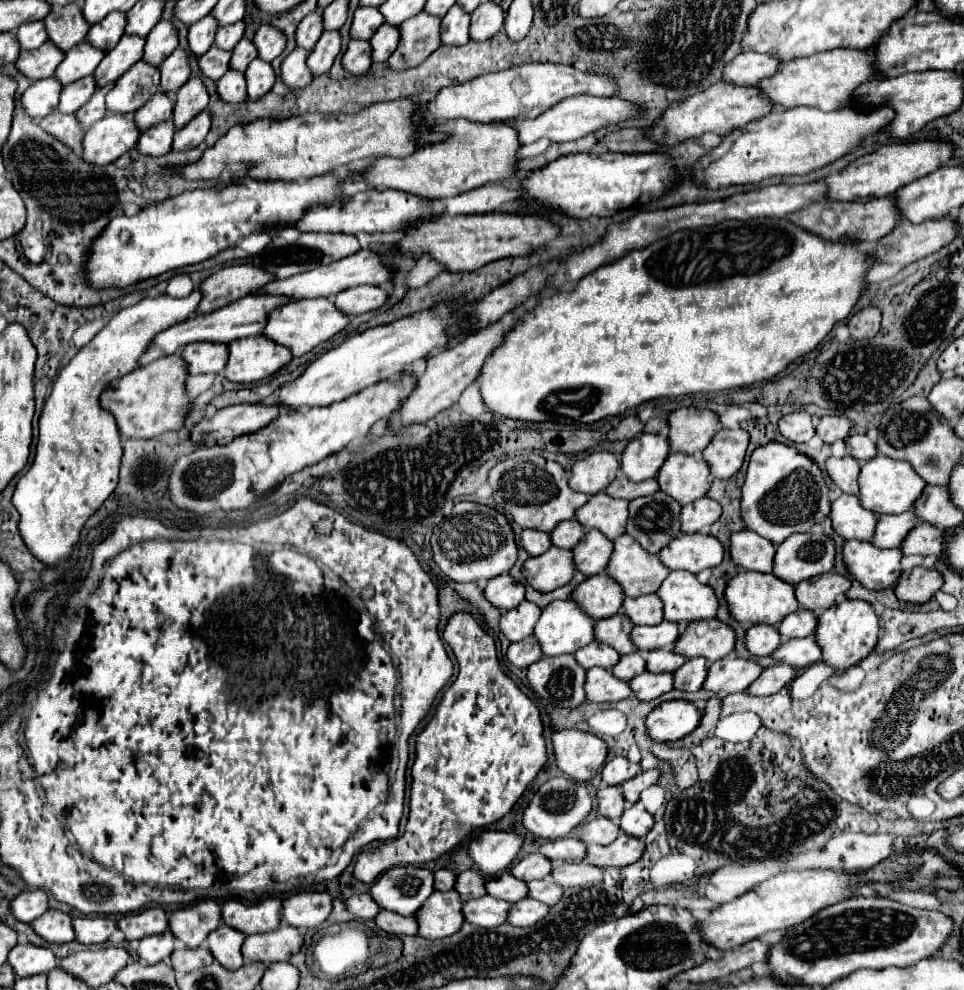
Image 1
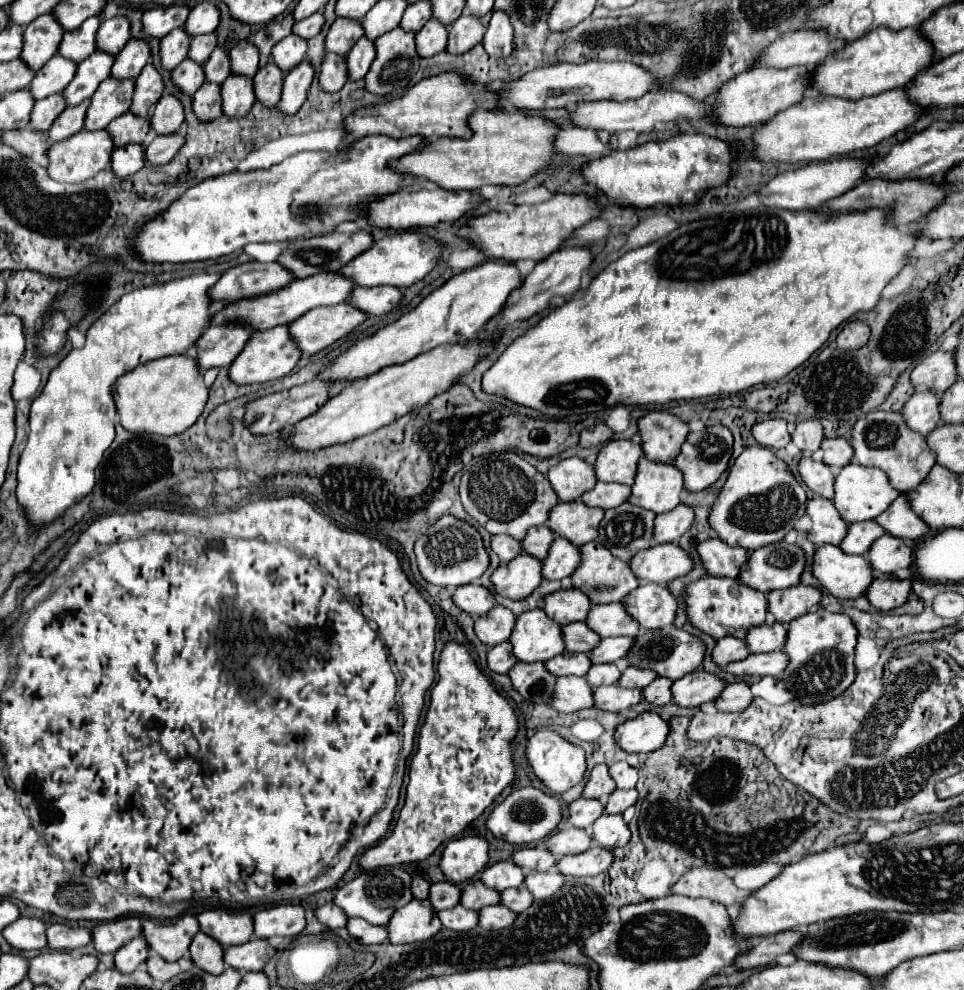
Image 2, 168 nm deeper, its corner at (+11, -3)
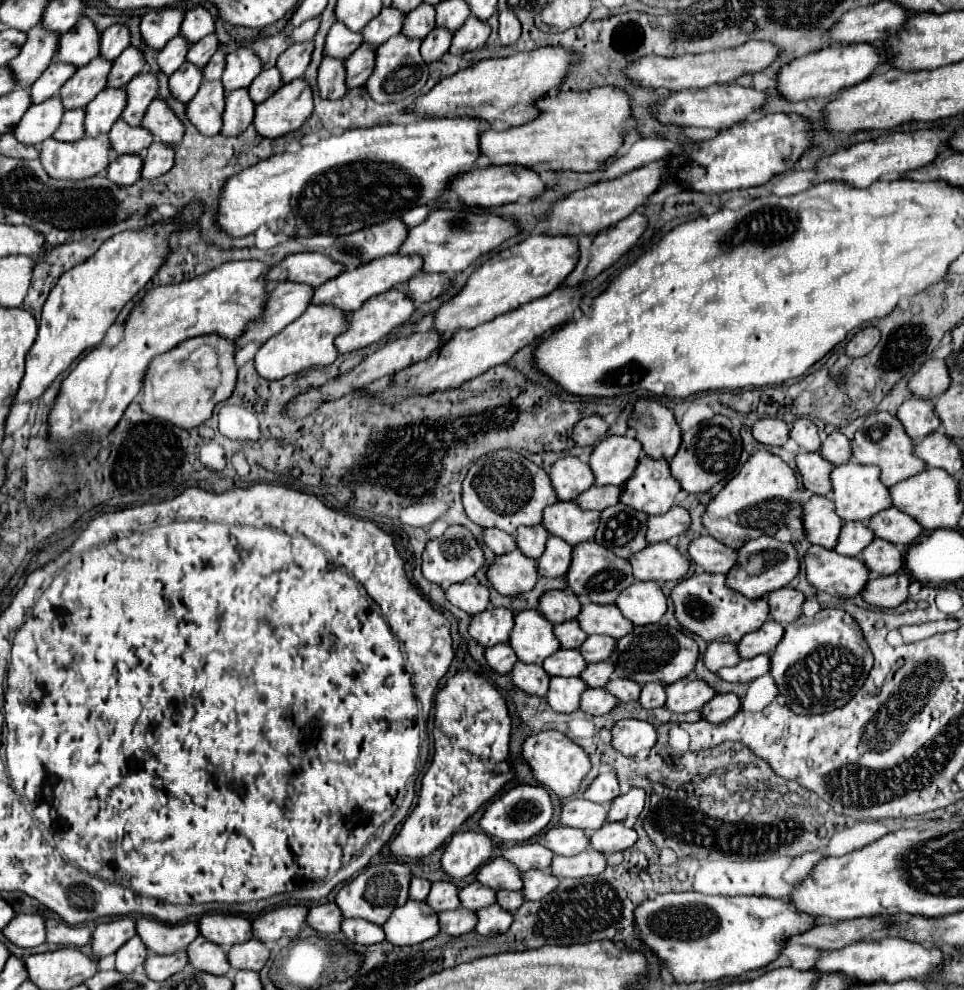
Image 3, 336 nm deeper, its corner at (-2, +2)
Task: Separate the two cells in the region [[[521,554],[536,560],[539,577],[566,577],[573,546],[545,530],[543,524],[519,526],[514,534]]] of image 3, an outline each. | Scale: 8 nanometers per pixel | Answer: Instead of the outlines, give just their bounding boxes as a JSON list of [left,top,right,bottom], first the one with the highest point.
[[514,524,550,559],[536,535,573,577]]

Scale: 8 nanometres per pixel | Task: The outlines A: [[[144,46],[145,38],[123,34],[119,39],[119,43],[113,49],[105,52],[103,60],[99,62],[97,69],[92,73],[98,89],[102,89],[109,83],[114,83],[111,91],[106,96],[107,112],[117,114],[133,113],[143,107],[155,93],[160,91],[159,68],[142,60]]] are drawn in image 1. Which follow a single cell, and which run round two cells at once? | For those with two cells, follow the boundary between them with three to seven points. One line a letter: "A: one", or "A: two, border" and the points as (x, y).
A: two, border (141, 60), (125, 70), (114, 82)

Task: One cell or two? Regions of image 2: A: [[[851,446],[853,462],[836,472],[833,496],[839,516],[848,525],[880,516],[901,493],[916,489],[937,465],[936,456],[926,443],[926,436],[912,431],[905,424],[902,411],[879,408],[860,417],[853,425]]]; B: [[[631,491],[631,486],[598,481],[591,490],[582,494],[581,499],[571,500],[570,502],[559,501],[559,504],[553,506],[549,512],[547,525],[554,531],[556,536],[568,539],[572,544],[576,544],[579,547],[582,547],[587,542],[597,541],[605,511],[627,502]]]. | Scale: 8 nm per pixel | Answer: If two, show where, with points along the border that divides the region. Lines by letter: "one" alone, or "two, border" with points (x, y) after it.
A: two, border (853, 461), (862, 465), (879, 467), (887, 476), (888, 481), (900, 493)
B: two, border (580, 499), (587, 505), (600, 507), (604, 511)

